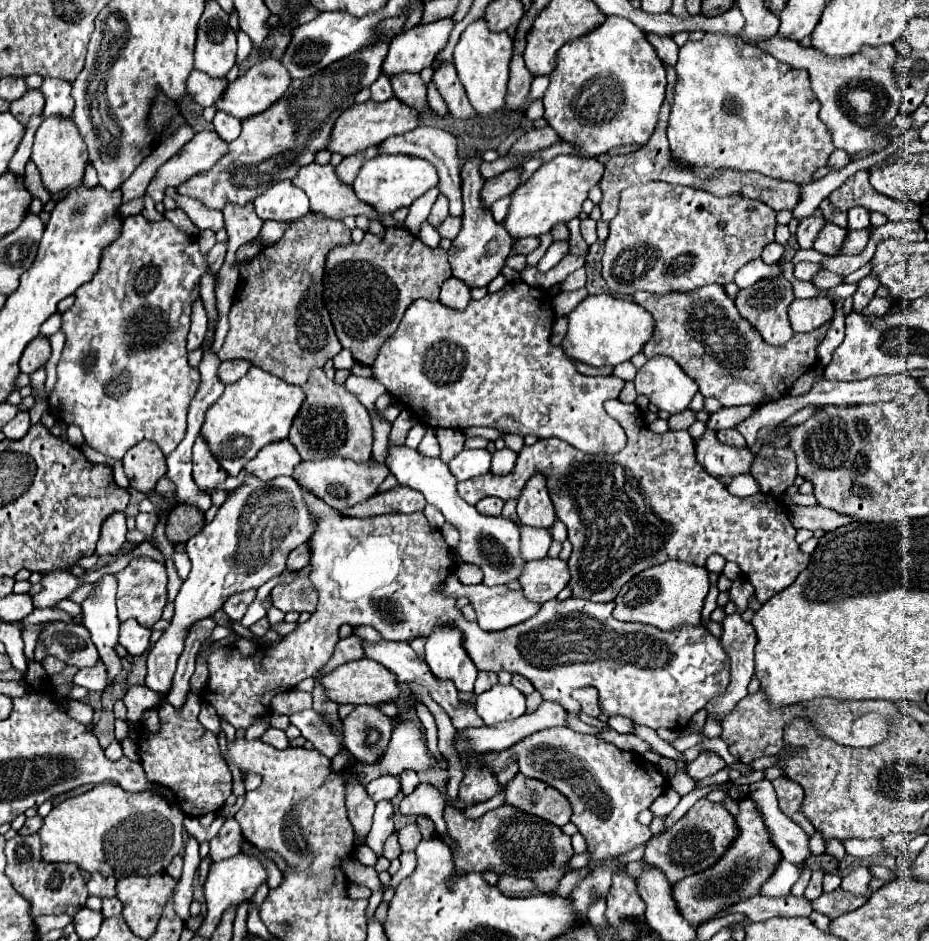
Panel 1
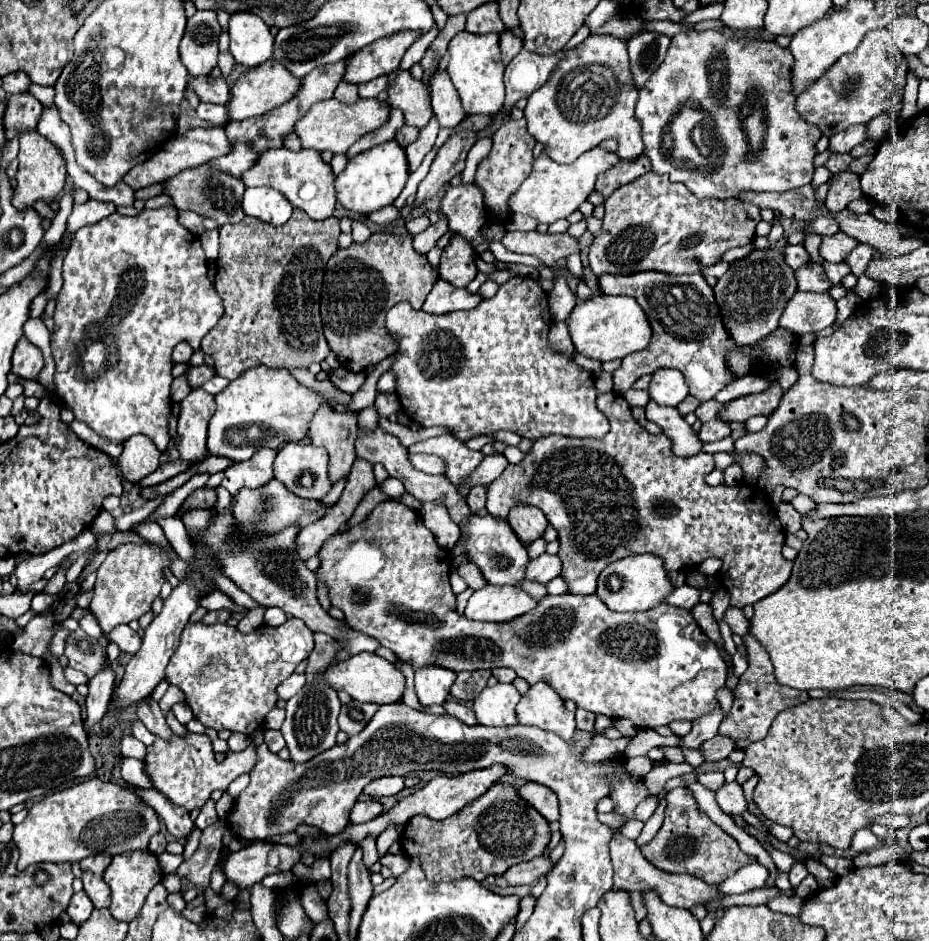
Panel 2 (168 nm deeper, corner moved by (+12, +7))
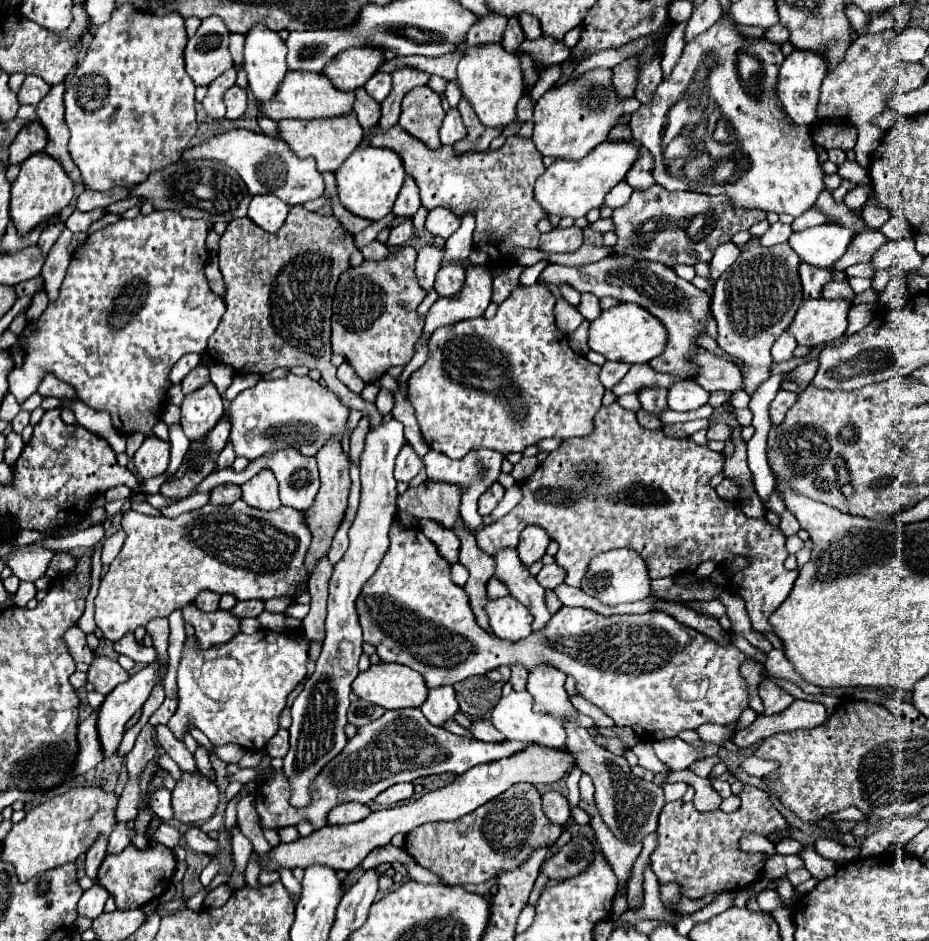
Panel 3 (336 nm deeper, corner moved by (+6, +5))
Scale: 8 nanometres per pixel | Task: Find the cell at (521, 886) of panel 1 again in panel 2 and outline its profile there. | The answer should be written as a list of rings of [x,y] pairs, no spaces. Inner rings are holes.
[[[536,857],[528,863],[520,863],[510,867],[502,877],[508,881],[508,885],[532,885],[540,875],[546,875],[552,869],[552,863],[548,857]]]

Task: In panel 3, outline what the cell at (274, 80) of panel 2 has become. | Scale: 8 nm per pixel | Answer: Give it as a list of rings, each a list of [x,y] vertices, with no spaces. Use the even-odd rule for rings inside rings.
[[[290,71],[286,75],[286,83],[278,89],[278,95],[270,103],[262,103],[262,111],[274,119],[328,119],[328,117],[342,117],[350,115],[356,101],[354,91],[338,91],[322,73],[308,73],[308,71]]]

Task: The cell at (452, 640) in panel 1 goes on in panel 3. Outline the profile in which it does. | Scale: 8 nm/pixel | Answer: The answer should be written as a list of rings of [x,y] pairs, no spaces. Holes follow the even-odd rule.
[[[436,687],[428,691],[428,699],[426,703],[420,707],[424,717],[436,725],[436,727],[444,727],[444,723],[448,719],[454,717],[454,713],[458,713],[458,701],[454,695],[452,687]]]

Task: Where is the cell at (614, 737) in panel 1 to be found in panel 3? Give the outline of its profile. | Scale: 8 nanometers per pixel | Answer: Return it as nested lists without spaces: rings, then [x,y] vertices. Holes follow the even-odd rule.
[[[718,756],[707,757],[695,761],[690,765],[689,769],[696,775],[707,778],[710,777],[712,768],[719,762],[721,762],[721,759]]]

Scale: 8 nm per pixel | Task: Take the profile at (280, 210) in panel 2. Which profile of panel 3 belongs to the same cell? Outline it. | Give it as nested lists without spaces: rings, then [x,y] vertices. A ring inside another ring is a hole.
[[[254,195],[250,201],[248,217],[268,233],[276,233],[288,215],[290,207],[274,195]]]

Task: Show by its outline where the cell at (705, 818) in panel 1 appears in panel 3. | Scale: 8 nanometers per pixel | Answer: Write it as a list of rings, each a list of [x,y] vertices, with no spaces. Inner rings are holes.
[[[744,785],[739,797],[740,809],[724,817],[720,811],[700,813],[692,803],[686,803],[682,799],[664,805],[660,823],[656,827],[658,845],[650,855],[650,867],[662,885],[678,883],[684,897],[702,899],[712,893],[736,891],[738,883],[740,889],[748,889],[754,881],[758,881],[766,857],[764,853],[740,853],[738,839],[744,835],[744,831],[756,831],[764,837],[768,837],[770,831],[786,831],[788,837],[790,829],[778,809],[772,805],[766,791]]]

